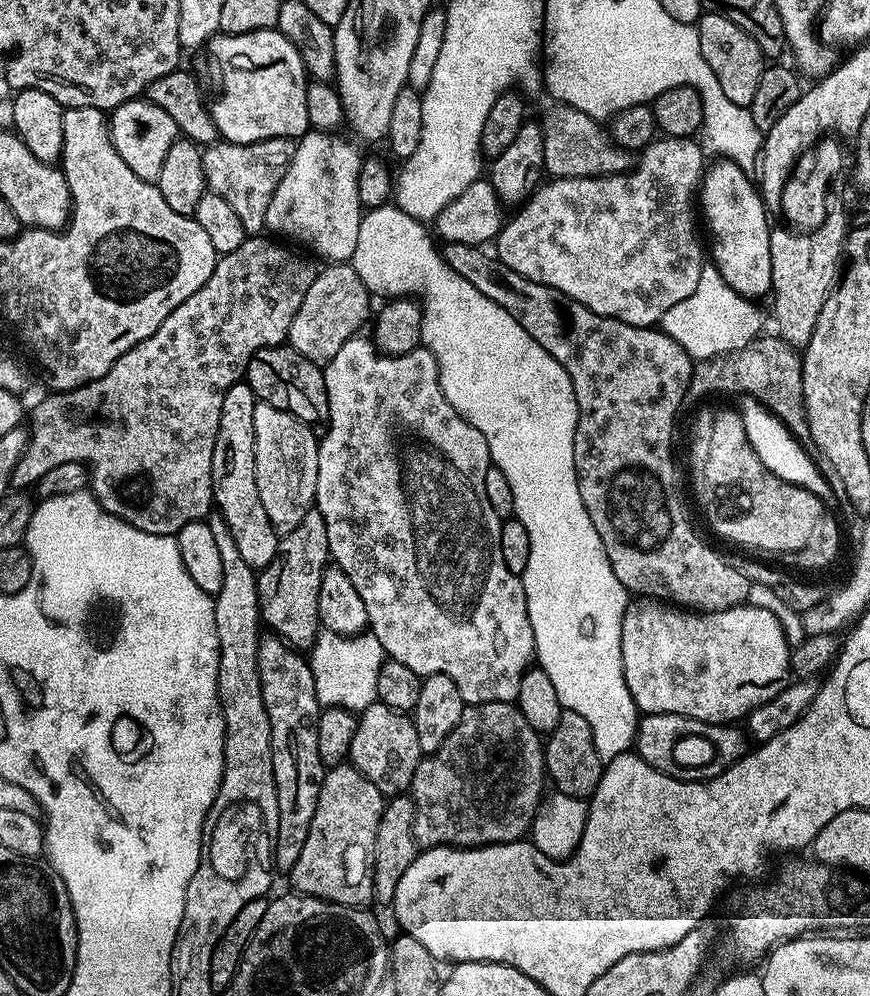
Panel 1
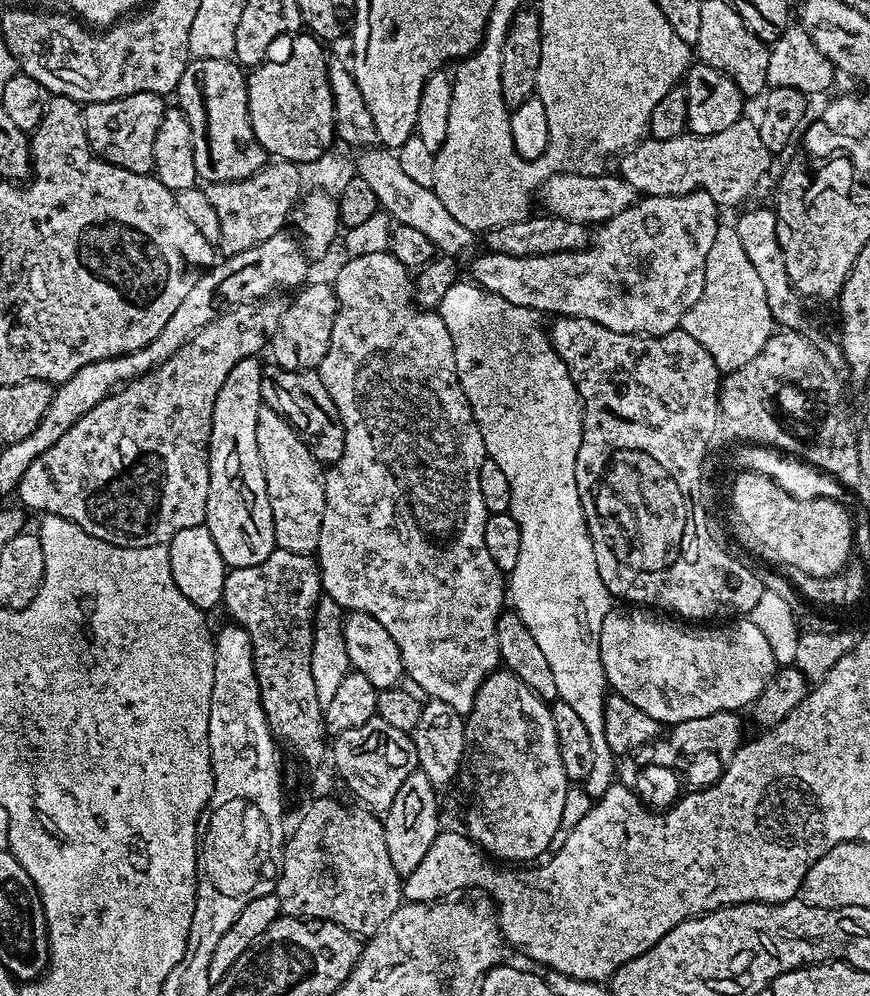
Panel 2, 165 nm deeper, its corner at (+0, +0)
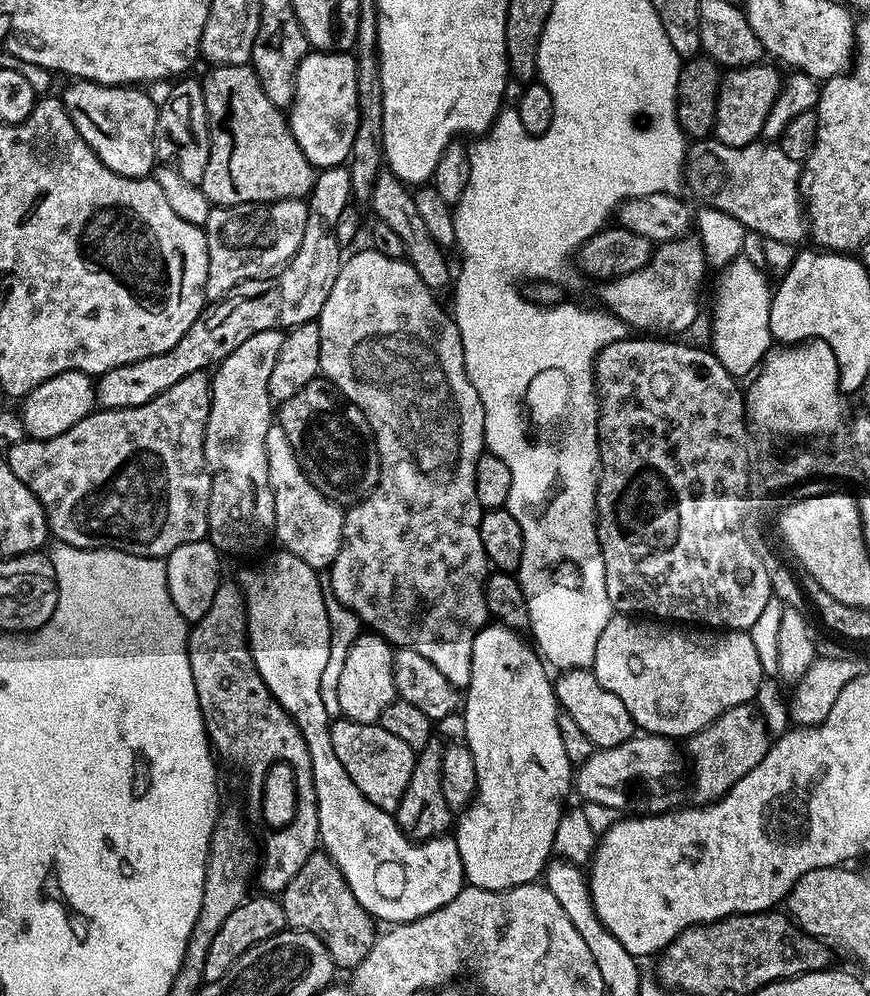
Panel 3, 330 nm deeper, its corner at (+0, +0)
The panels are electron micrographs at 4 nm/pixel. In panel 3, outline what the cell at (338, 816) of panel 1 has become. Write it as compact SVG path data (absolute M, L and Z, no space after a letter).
M317 850L310 858L306 858L302 870L298 870L298 874L294 874L292 881L284 887L282 903L289 925L317 936L324 943L337 969L355 970L364 960L366 946L371 945L374 939L373 917L354 898L338 866L327 852Z

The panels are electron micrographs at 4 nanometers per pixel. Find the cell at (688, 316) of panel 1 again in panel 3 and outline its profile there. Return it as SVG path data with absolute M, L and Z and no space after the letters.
M741 254L721 271L718 284L718 294L714 306L714 320L712 322L712 351L728 373L737 378L749 376L763 363L763 359L771 351L773 345L772 331L769 328L770 306L772 305L773 289L768 284L767 273L759 266Z

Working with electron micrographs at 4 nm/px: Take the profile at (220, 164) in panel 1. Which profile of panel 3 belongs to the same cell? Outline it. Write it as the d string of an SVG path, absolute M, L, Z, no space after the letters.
M303 199L212 207L202 225L208 247L205 297L212 302L225 299L233 290L279 272L298 250L302 234L306 234L307 217Z

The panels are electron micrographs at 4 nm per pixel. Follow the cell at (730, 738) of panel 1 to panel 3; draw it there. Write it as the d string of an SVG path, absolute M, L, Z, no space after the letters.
M570 668L555 677L556 702L563 715L574 718L574 722L590 738L593 749L601 749L625 744L637 731L636 722L630 710L622 706L622 698L618 694L610 694L598 682L596 673L588 668Z

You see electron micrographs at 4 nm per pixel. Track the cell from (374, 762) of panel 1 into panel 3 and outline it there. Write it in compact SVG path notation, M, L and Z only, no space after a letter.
M337 719L332 724L332 741L334 742L334 754L338 754L338 762L350 774L350 782L362 790L362 794L374 806L378 806L384 812L395 813L400 795L406 790L412 773L414 750L406 746L390 734L390 730L380 727L379 723L356 724L353 720Z

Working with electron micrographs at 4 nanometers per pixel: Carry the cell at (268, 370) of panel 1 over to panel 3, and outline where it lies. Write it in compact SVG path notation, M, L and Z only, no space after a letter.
M312 380L278 408L278 422L294 446L294 454L310 482L341 506L360 503L376 489L380 455L368 419L334 387L331 380Z

